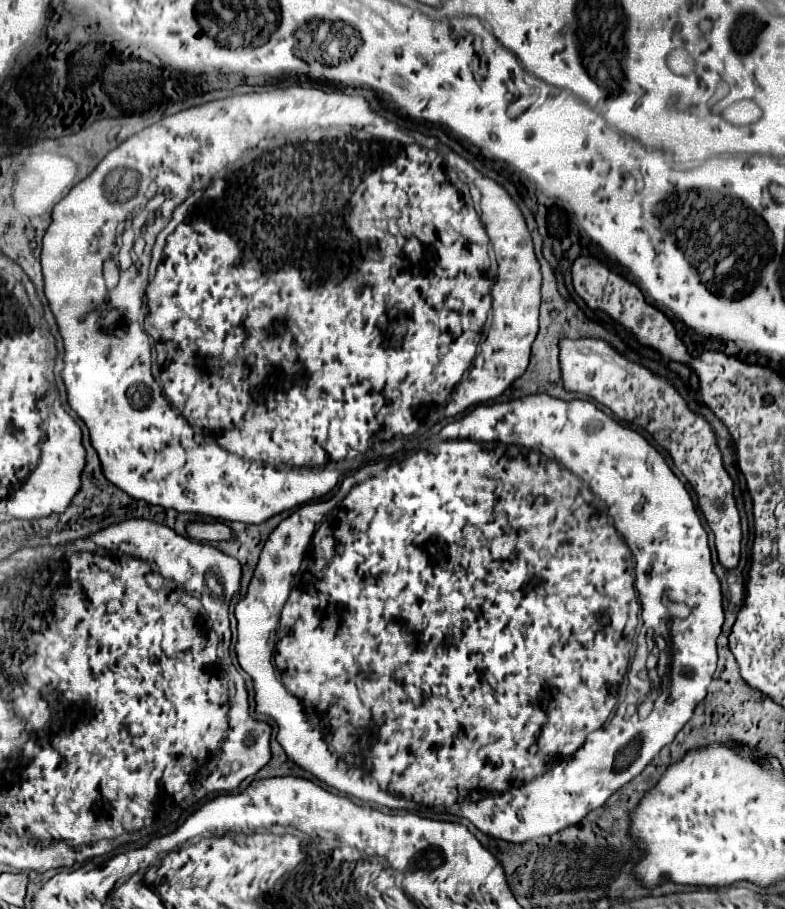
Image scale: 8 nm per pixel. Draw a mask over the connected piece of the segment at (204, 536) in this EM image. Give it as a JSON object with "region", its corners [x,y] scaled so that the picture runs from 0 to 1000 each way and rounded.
{"region":[[[245,573],[245,575],[237,575],[237,584],[245,593],[252,593],[252,595],[285,595],[296,591],[296,584],[285,575]]]}

